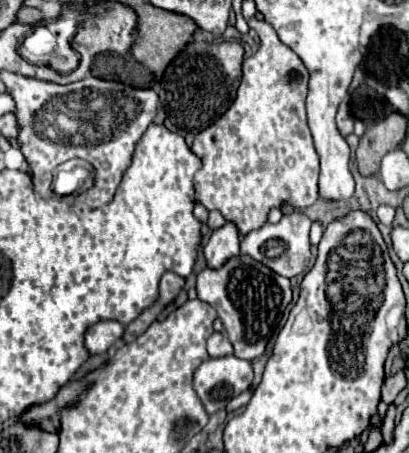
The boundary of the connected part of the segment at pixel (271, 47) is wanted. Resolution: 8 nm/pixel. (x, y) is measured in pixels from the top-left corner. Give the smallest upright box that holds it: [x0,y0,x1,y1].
[191,17,319,235]

